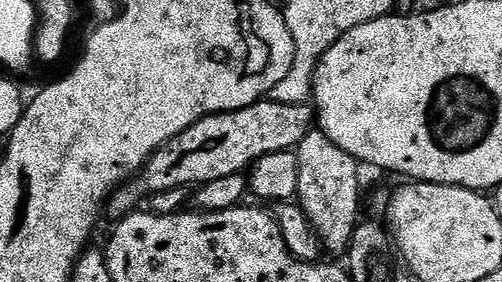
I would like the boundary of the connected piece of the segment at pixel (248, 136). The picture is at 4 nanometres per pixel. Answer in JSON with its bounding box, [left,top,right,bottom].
[107,100,315,220]

